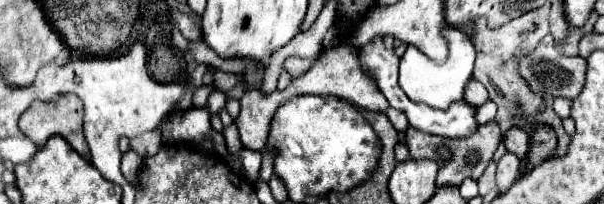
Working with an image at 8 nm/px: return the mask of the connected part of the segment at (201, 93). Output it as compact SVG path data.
M201 85L201 87L197 87L195 93L193 93L193 105L205 107L205 101L207 101L207 97L209 97L211 91L215 91L213 85Z

